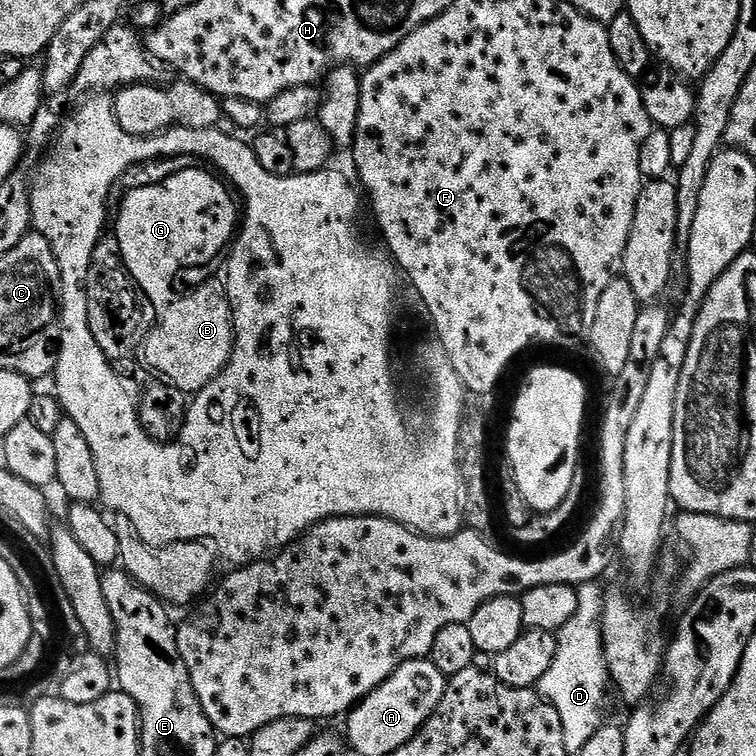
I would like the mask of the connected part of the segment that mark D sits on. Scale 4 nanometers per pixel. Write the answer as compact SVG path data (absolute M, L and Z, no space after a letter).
M593 582L576 588L578 610L574 610L574 618L570 618L570 622L560 628L556 637L554 663L550 670L546 670L538 685L540 695L554 706L554 710L558 710L558 718L562 718L562 734L566 738L566 750L570 754L578 754L606 720L604 699L608 696L608 688L610 689L610 677L600 629L606 592L600 586Z

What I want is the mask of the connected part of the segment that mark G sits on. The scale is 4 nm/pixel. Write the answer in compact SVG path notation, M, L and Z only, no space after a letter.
M180 170L158 184L134 189L119 205L121 249L128 259L129 267L136 274L136 279L147 288L148 293L155 299L154 305L158 308L164 306L166 274L170 274L170 266L178 264L178 250L226 250L235 237L236 226L238 230L240 212L233 193L213 171L206 170Z

